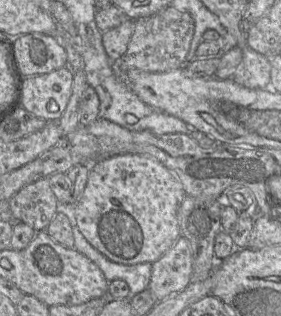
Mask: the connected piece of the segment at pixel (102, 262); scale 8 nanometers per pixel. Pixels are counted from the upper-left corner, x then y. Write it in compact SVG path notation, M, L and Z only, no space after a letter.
M61 206L60 212L69 216L74 237L74 248L94 262L103 272L106 280L123 280L127 283L131 295L140 293L148 289L151 276L151 263L139 263L135 265L123 265L110 261L103 254L97 251L85 239L77 227L74 206Z

